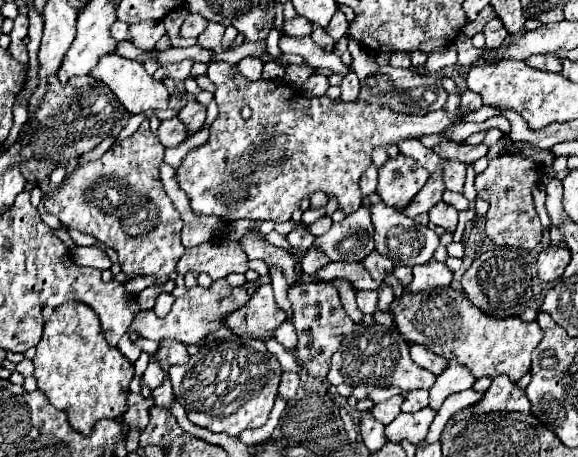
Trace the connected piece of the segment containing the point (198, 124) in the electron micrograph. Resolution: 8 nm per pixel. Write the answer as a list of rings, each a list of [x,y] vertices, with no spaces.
[[[189,100],[185,104],[185,108],[179,110],[179,120],[183,120],[183,124],[187,128],[187,136],[193,136],[195,132],[199,132],[203,128],[205,114],[207,114],[207,108],[195,100]]]

